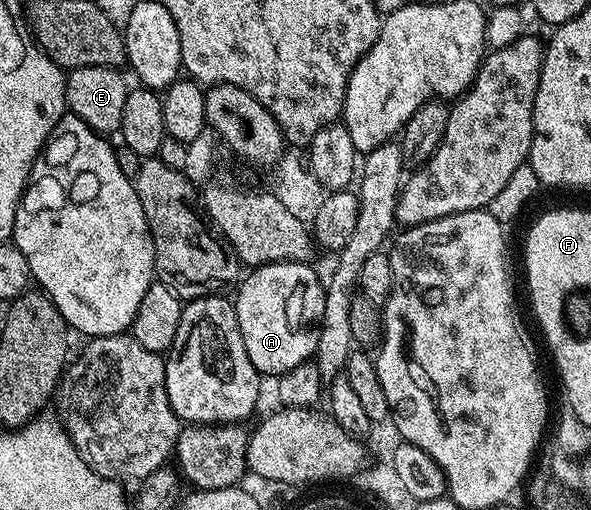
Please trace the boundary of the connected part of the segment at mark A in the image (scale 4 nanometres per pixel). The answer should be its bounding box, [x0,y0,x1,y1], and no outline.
[233,262,326,377]

